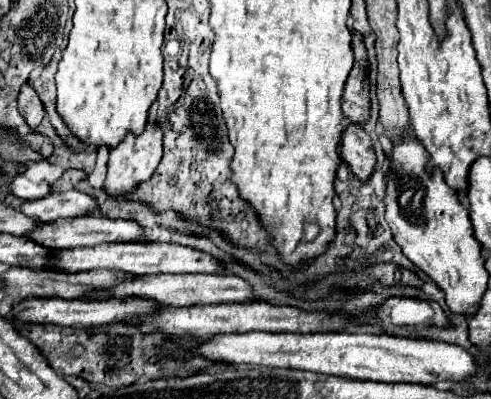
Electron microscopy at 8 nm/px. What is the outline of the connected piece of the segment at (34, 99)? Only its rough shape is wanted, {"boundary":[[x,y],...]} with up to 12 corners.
{"boundary":[[30,83],[18,95],[18,111],[30,129],[44,107]]}

